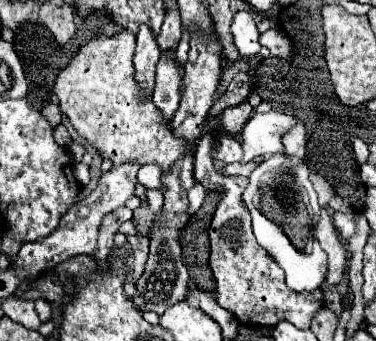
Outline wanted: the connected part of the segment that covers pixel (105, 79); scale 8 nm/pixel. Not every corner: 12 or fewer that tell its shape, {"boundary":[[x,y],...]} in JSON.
{"boundary":[[136,37],[78,49],[54,93],[80,137],[114,165],[184,157],[138,95]]}

